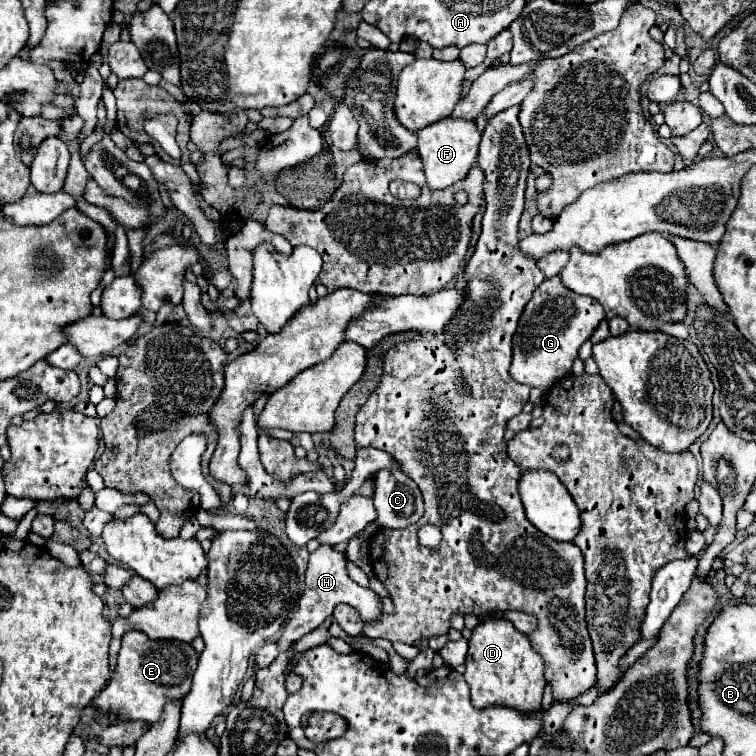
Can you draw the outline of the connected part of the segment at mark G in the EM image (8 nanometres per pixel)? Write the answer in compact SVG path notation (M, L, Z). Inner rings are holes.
M558 277L546 279L534 291L528 301L514 335L514 355L512 355L512 377L518 383L530 387L550 389L572 369L572 361L578 357L578 351L584 341L588 341L604 319L604 309L596 299L576 295L570 289L560 285Z

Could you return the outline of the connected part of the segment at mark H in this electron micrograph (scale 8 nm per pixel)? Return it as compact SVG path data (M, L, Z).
M320 545L314 553L310 553L310 563L308 563L308 569L306 569L306 587L304 587L304 593L300 595L300 599L298 599L298 609L292 611L292 617L286 623L282 637L278 639L278 649L280 651L288 651L292 647L292 643L296 643L300 637L304 637L306 633L316 629L320 623L324 623L338 603L348 603L348 605L356 607L366 623L380 617L382 609L380 609L378 595L370 589L360 587L356 581L352 581L350 575L348 575L346 563L348 563L346 555L336 551L330 545Z

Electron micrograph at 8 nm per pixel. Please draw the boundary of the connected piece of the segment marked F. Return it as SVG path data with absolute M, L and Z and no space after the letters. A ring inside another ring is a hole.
M446 117L442 121L436 121L420 129L416 137L418 137L418 155L424 163L426 179L428 179L428 185L432 185L432 189L444 189L448 185L454 185L456 181L462 181L470 173L470 169L476 165L480 133L474 121Z

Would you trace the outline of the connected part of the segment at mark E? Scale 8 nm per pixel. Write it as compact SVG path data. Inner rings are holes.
M128 631L122 637L118 665L112 681L102 689L94 707L100 711L114 711L122 719L142 719L158 723L168 701L182 701L192 685L192 675L198 665L198 653L190 643L182 641L154 641L146 633Z

